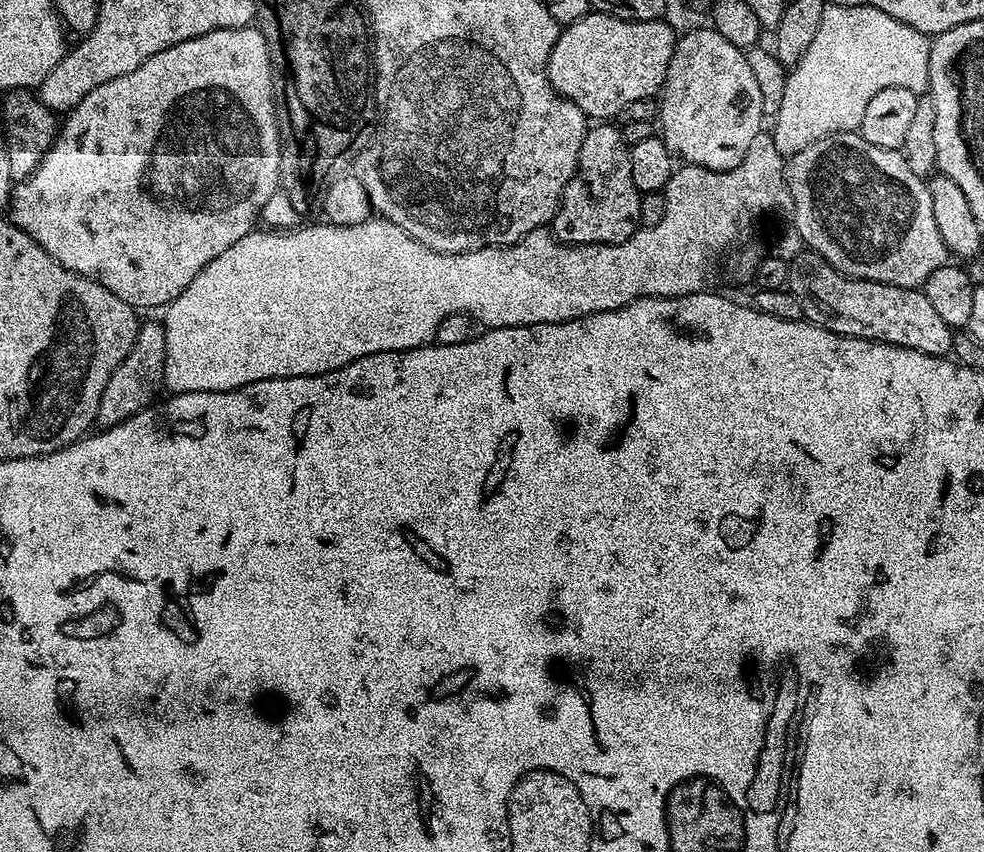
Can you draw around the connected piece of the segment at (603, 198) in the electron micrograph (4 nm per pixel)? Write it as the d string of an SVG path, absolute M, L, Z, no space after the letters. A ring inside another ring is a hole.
M600 122L589 127L582 138L580 166L575 176L564 188L560 208L552 217L550 231L563 244L621 244L638 231L640 224L641 193L634 186L630 174L630 145L622 138L620 128L612 122Z

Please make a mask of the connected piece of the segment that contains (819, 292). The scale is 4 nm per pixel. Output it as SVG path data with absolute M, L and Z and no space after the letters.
M804 250L801 256L791 257L787 291L798 298L803 319L834 334L857 336L882 344L897 344L931 356L947 357L951 353L948 351L952 348L954 330L942 322L930 298L926 298L921 289L856 280L852 276L842 275L817 252Z

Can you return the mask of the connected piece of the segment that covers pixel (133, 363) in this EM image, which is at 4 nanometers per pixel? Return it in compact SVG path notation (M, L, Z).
M141 323L137 327L136 341L130 354L126 354L126 358L122 358L122 362L116 367L114 374L110 374L110 382L106 382L106 390L102 390L95 422L97 429L113 428L126 422L143 408L149 407L161 395L159 392L162 392L164 388L165 350L166 338L163 323Z

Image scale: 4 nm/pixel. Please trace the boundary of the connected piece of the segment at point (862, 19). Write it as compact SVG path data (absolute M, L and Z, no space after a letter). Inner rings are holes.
M834 2L825 3L822 10L822 26L818 26L818 34L814 34L814 42L810 42L810 50L806 50L806 54L800 59L799 64L795 65L793 72L796 73L784 84L784 93L781 94L780 105L776 108L776 125L770 129L774 146L781 156L787 158L798 154L798 150L802 150L806 146L810 146L827 136L833 136L839 132L857 131L862 122L862 114L866 114L866 106L870 106L870 98L874 98L874 94L878 94L881 90L901 88L902 90L910 90L917 94L927 93L928 79L930 78L931 49L932 40L929 37L922 35L918 30L914 30L909 24L903 24L894 18L890 18L890 14L886 14L882 10L871 8L870 6L838 6Z

